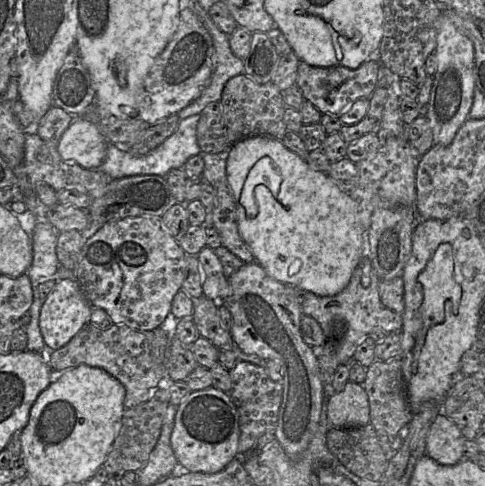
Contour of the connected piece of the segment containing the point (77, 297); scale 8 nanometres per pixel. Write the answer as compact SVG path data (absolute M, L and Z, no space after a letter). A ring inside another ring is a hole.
M75 278L56 282L42 305L39 318L45 353L66 345L90 322L91 310Z

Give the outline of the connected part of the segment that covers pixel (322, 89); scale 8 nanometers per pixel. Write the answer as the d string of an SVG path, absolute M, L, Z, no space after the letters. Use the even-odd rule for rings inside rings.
M374 59L364 62L357 69L343 66L314 67L301 60L296 84L305 100L311 102L322 114L340 116L350 105L359 99L369 99L380 76L380 62Z

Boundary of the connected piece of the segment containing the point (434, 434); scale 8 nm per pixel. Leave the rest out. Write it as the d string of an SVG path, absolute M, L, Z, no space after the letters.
M440 412L426 438L426 455L439 464L454 465L462 460L464 442L458 426Z

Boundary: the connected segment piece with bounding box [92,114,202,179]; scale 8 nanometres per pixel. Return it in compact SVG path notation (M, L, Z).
M200 114L181 119L174 133L155 149L148 152L147 155L133 156L129 152L120 150L115 144L108 143L106 157L103 163L99 168L92 170L100 170L112 179L118 179L136 175L159 175L166 177L172 169L183 169L190 157L202 153L197 140L197 125L199 119Z

